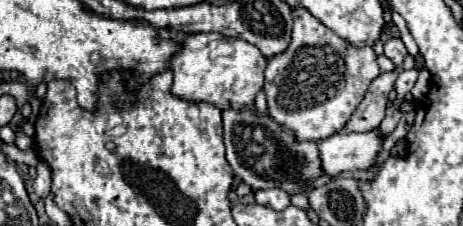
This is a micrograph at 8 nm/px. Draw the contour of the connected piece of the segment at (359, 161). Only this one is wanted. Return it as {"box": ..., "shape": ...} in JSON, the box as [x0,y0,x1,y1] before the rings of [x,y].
{"box":[318,129,384,177],"shape":[[[376,129],[370,133],[334,133],[332,137],[320,141],[318,151],[324,175],[336,177],[338,173],[372,165],[382,149],[382,141],[384,139],[378,137]]]}

